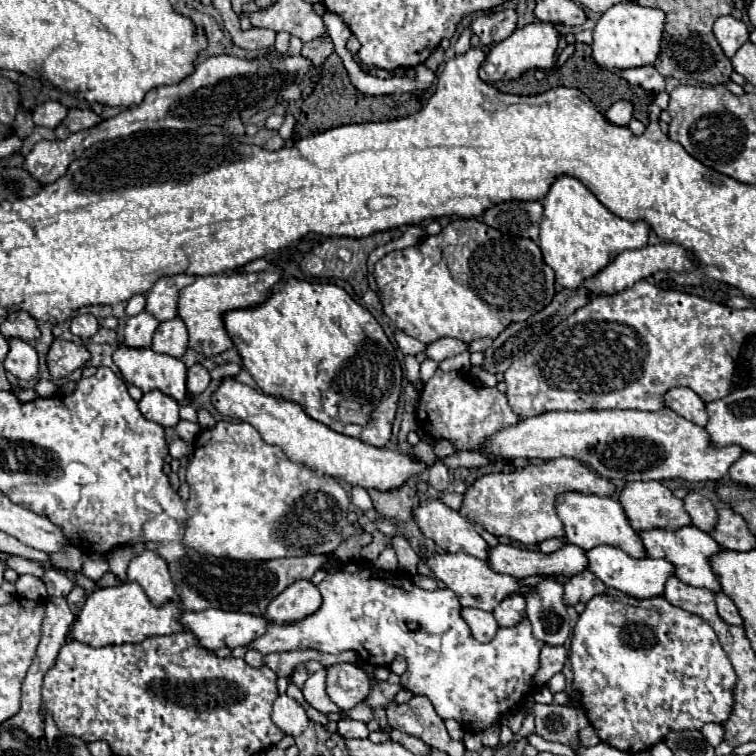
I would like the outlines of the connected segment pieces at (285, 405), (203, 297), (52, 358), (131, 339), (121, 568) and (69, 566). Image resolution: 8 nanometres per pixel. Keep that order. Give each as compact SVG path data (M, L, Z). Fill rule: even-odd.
M225 379L219 385L219 389L213 393L213 405L221 415L227 417L239 417L241 405L245 409L245 419L261 433L265 443L279 445L291 461L305 463L307 467L315 469L317 475L337 477L365 489L373 487L379 491L389 491L401 487L409 477L419 475L425 469L423 463L413 461L409 455L399 453L397 449L379 449L359 439L341 435L327 425L311 419L297 403L265 395L233 379Z
M285 263L281 267L275 267L273 271L261 271L261 273L231 273L231 275L197 277L193 285L181 289L177 311L179 311L179 317L187 325L189 347L207 357L231 349L233 341L227 335L227 329L223 327L223 315L227 311L251 309L251 307L259 307L261 303L265 303L273 285L281 279L283 267Z
M53 339L51 349L47 353L47 367L53 379L69 377L73 371L83 369L91 361L91 353L85 345L67 341L67 339Z
M141 311L139 315L133 315L125 323L125 345L129 347L149 347L153 333L159 327L159 319L155 319L151 313Z
M125 545L125 549L123 547L117 547L111 553L107 553L107 561L109 561L111 573L119 581L125 581L127 579L127 565L129 565L131 557L133 557L133 549L129 545Z
M69 547L63 553L51 553L49 561L53 563L53 567L67 569L67 571L77 571L77 573L81 573L81 567L83 567L81 553L79 553L77 547Z

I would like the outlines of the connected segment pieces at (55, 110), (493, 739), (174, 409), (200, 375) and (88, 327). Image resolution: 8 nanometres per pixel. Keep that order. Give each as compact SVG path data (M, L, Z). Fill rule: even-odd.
M45 101L43 105L37 105L33 109L33 121L35 125L41 127L55 129L57 125L63 123L65 117L67 117L67 107L63 107L59 101Z
M491 725L483 731L483 747L489 747L489 749L495 749L499 745L499 725Z
M153 389L141 397L139 411L145 419L163 427L175 427L179 421L179 403L159 389Z
M193 365L187 371L187 401L191 401L193 397L201 395L207 387L209 387L209 371L201 365Z
M77 315L71 321L71 333L81 337L83 341L91 339L97 333L97 329L99 329L99 325L97 325L97 319L93 315Z

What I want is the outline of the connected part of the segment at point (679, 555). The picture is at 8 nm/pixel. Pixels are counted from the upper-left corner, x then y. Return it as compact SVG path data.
M687 525L687 527L681 527L681 529L645 529L645 531L639 531L639 539L647 551L647 557L661 557L661 559L667 559L669 563L673 563L675 571L673 575L677 579L681 579L683 583L691 585L691 587L705 587L705 589L711 589L711 591L719 591L719 581L715 579L713 571L711 571L711 565L709 565L709 557L717 551L721 551L721 547L711 539L709 533L705 531L699 531L697 527L693 525Z

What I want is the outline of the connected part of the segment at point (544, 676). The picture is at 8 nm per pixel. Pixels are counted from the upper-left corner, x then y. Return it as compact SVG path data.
M545 645L541 649L541 669L535 675L535 681L539 685L547 683L555 673L559 673L563 669L565 659L567 659L567 649L563 645L559 645L559 647Z

